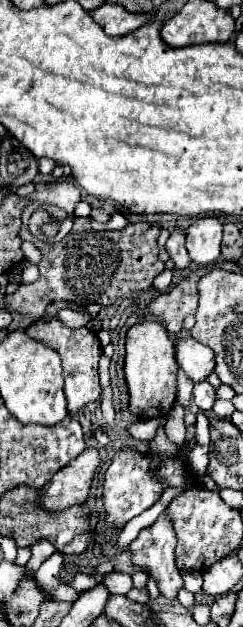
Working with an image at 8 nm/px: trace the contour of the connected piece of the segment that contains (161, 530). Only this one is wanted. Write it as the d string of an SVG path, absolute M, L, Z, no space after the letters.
M162 511L162 515L156 519L154 525L142 529L138 533L138 537L130 543L130 553L132 553L132 561L138 569L148 571L150 577L154 577L158 581L160 593L168 599L178 595L178 589L184 587L180 571L176 569L176 557L174 557L174 549L176 549L176 535L172 529L172 519L168 517L166 511Z

